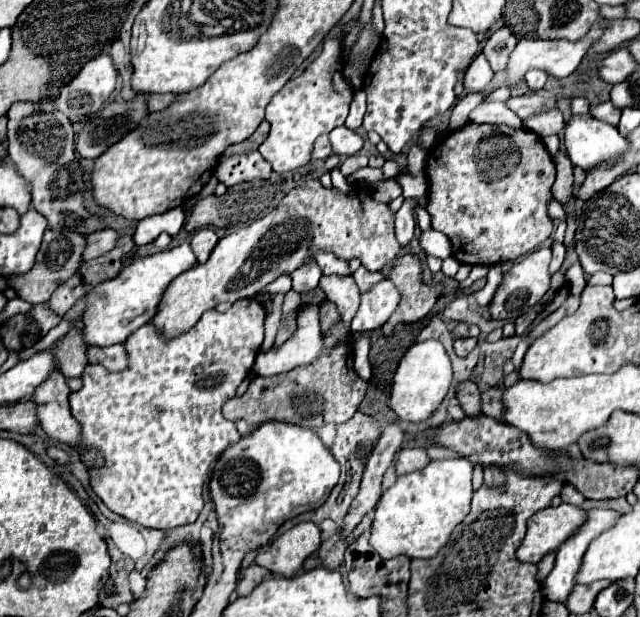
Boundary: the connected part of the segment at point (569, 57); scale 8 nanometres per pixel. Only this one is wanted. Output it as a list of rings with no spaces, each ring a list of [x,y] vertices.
[[[594,26],[594,28],[590,30],[590,34],[588,34],[584,40],[580,40],[580,42],[540,40],[540,38],[536,38],[536,40],[534,40],[534,38],[520,40],[520,42],[516,44],[514,52],[510,54],[510,60],[508,60],[508,66],[506,66],[506,80],[508,80],[508,86],[514,86],[514,84],[518,84],[520,80],[524,80],[526,72],[532,70],[532,68],[544,70],[544,72],[548,72],[548,74],[554,76],[554,78],[566,78],[566,76],[570,76],[570,74],[578,68],[578,64],[580,64],[582,56],[586,54],[588,46],[590,46],[594,40],[598,40],[600,36],[602,36],[602,28],[600,28],[600,26]]]

